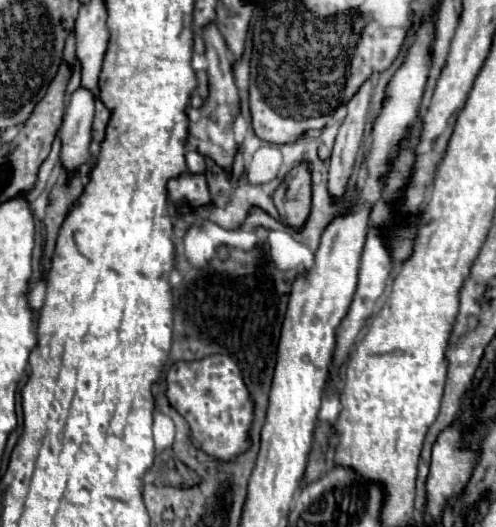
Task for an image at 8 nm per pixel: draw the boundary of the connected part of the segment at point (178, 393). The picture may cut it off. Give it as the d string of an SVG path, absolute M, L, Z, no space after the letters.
M210 355L192 363L178 361L168 371L166 395L170 405L188 421L194 439L208 457L226 461L250 447L254 403L238 365L228 355Z

